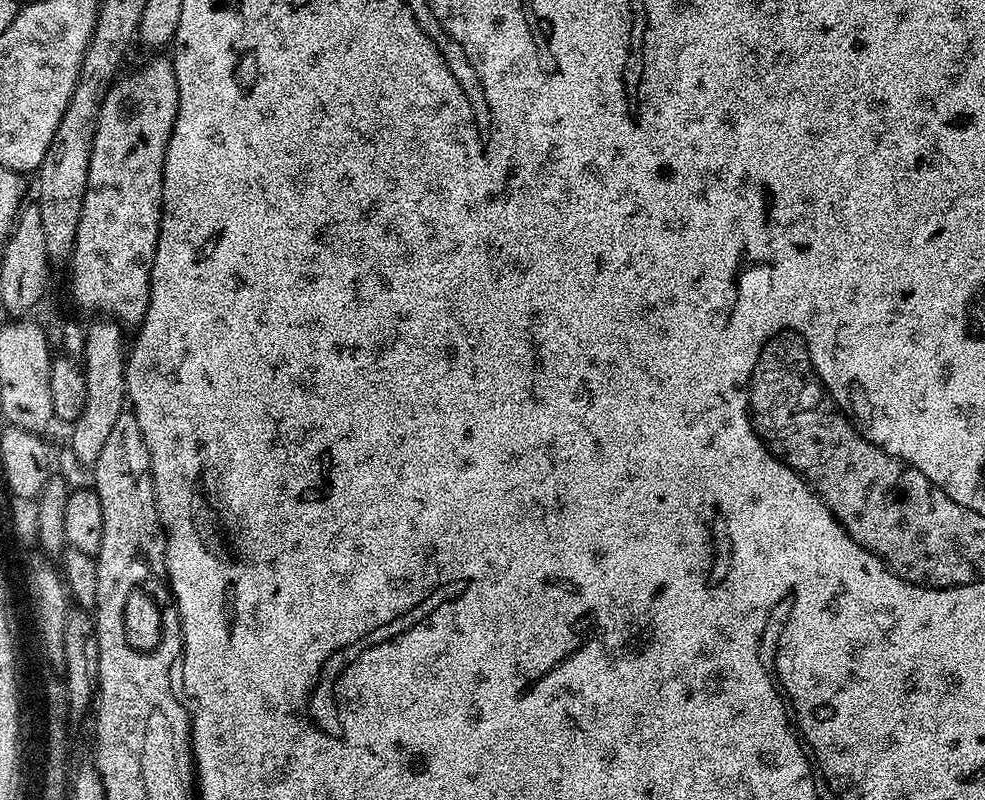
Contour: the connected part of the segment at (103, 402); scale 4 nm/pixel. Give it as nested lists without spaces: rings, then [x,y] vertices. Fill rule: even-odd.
[[[96,318],[83,333],[84,381],[86,382],[86,406],[82,406],[82,414],[71,421],[72,456],[80,464],[95,465],[98,454],[102,454],[106,446],[110,430],[114,430],[114,422],[118,422],[118,414],[126,411],[126,389],[124,387],[124,369],[126,367],[126,340],[111,319]]]

